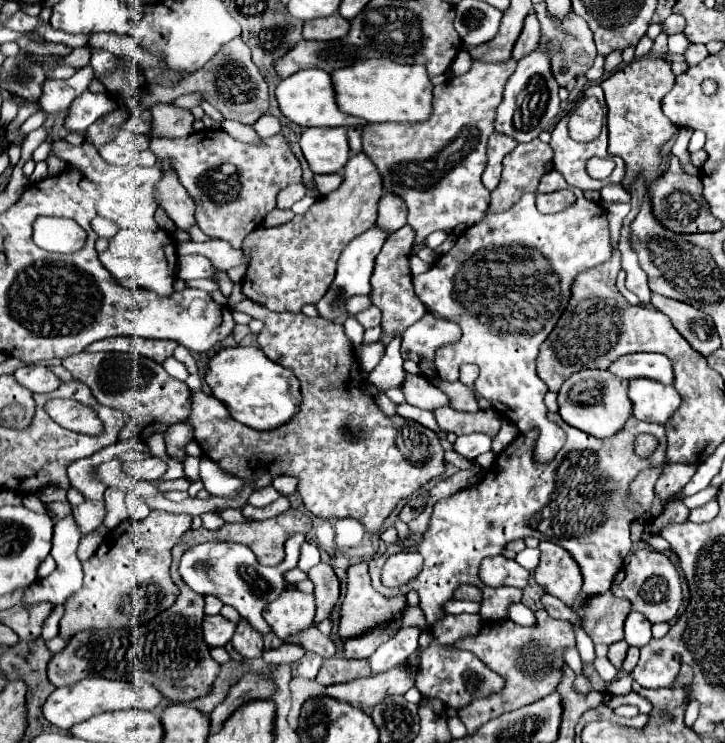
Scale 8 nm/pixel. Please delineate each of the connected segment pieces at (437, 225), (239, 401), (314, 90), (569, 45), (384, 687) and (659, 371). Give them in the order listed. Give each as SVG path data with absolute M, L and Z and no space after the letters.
M472 59L468 73L452 77L434 87L432 113L420 123L368 123L362 125L362 151L372 159L384 177L384 189L402 197L408 205L408 225L416 232L413 247L421 244L432 231L452 231L456 225L474 225L488 215L490 191L482 185L480 173L486 169L486 143L494 133L496 109L502 103L504 85L514 73L516 61L486 63Z
M222 347L208 363L208 371L206 371L206 377L204 381L208 383L208 387L212 389L212 395L222 401L228 409L230 409L230 415L252 427L252 429L274 429L274 427L280 427L284 423L290 421L290 417L298 411L298 405L300 405L300 385L298 385L298 379L294 377L294 373L288 373L286 367L282 365L276 365L272 363L260 349L256 347Z
M304 69L304 71L298 71L298 73L282 79L280 85L276 87L276 101L278 101L282 115L288 117L296 125L304 125L304 127L344 125L344 127L350 127L350 125L364 123L362 119L356 119L356 117L350 117L350 115L344 115L338 111L336 99L334 99L334 89L332 89L332 79L322 69Z
M534 5L538 19L540 19L540 27L542 27L542 37L550 37L550 49L554 49L554 57L552 57L552 69L554 69L554 77L558 81L560 87L566 87L568 91L572 91L572 87L576 85L576 77L584 75L596 57L596 47L594 47L594 39L590 33L590 27L586 25L586 21L582 17L578 17L576 13L570 13L570 21L566 21L566 25L558 25L558 21L550 21L550 17L546 17L546 5Z
M420 649L412 653L404 667L394 667L390 671L378 673L374 677L356 679L342 685L330 685L324 689L324 695L334 697L338 701L346 703L358 703L362 709L372 711L384 697L388 695L404 695L410 687L414 687L416 677L416 665L418 665Z
M630 353L618 357L610 367L610 373L620 379L636 379L646 377L654 381L662 381L664 385L672 385L672 363L666 355L660 353Z

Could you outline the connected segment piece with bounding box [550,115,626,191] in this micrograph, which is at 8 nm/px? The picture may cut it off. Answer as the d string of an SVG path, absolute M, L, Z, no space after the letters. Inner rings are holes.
M566 115L562 121L554 127L554 131L551 132L550 147L552 147L552 143L554 143L554 169L564 175L564 179L568 181L568 185L574 185L574 187L578 187L578 189L582 189L582 191L602 189L602 187L608 185L608 183L622 183L624 173L626 173L626 165L624 165L624 161L622 161L620 157L612 157L612 155L608 153L608 129L606 124L604 123L600 137L598 137L596 141L592 141L592 143L576 143L576 141L572 141L572 139L568 137L569 117L570 115ZM590 157L612 159L612 161L616 163L616 169L612 171L612 175L610 175L608 179L596 181L596 179L592 179L592 177L586 173L586 169L584 169L584 167L586 167L586 161L588 161Z

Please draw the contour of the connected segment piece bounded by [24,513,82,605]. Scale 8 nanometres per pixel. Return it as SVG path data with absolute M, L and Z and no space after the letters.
M68 513L66 517L62 517L60 521L54 523L54 537L52 537L52 551L50 551L50 555L56 561L56 571L52 575L48 575L46 579L38 579L26 591L24 603L48 601L52 605L58 605L58 603L64 603L66 597L70 597L74 591L78 591L82 587L82 565L80 565L80 559L76 557L78 541L80 541L80 531L78 531L78 525L76 525L72 513Z

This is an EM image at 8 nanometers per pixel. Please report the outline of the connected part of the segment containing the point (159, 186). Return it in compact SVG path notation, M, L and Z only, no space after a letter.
M162 169L162 177L156 183L156 201L178 229L188 231L188 227L194 223L194 201L180 185L174 169Z

